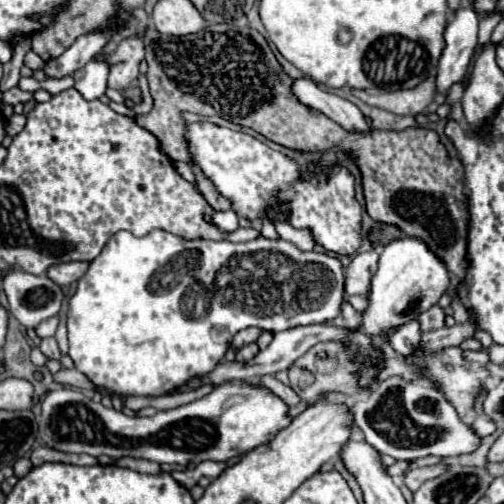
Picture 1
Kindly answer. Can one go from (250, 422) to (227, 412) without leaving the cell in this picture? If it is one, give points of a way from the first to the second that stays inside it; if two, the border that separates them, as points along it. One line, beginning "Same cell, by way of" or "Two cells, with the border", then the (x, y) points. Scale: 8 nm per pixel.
Same cell, by way of (242, 408)

